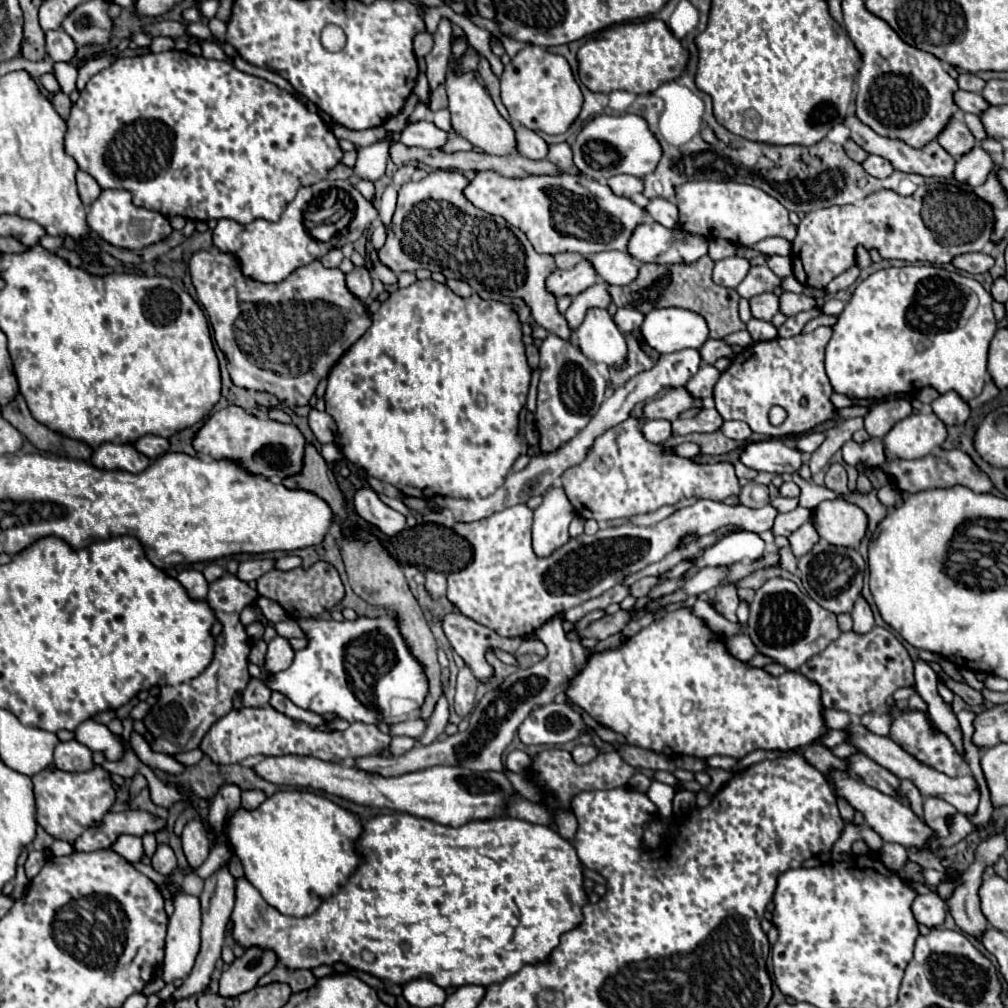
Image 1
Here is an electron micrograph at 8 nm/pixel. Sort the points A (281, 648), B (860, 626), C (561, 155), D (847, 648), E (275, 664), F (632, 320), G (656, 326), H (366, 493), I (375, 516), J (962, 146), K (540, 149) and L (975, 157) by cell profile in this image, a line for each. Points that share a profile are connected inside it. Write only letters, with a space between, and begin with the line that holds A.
A E
B
C
D
F
G
H I
J
K
L

